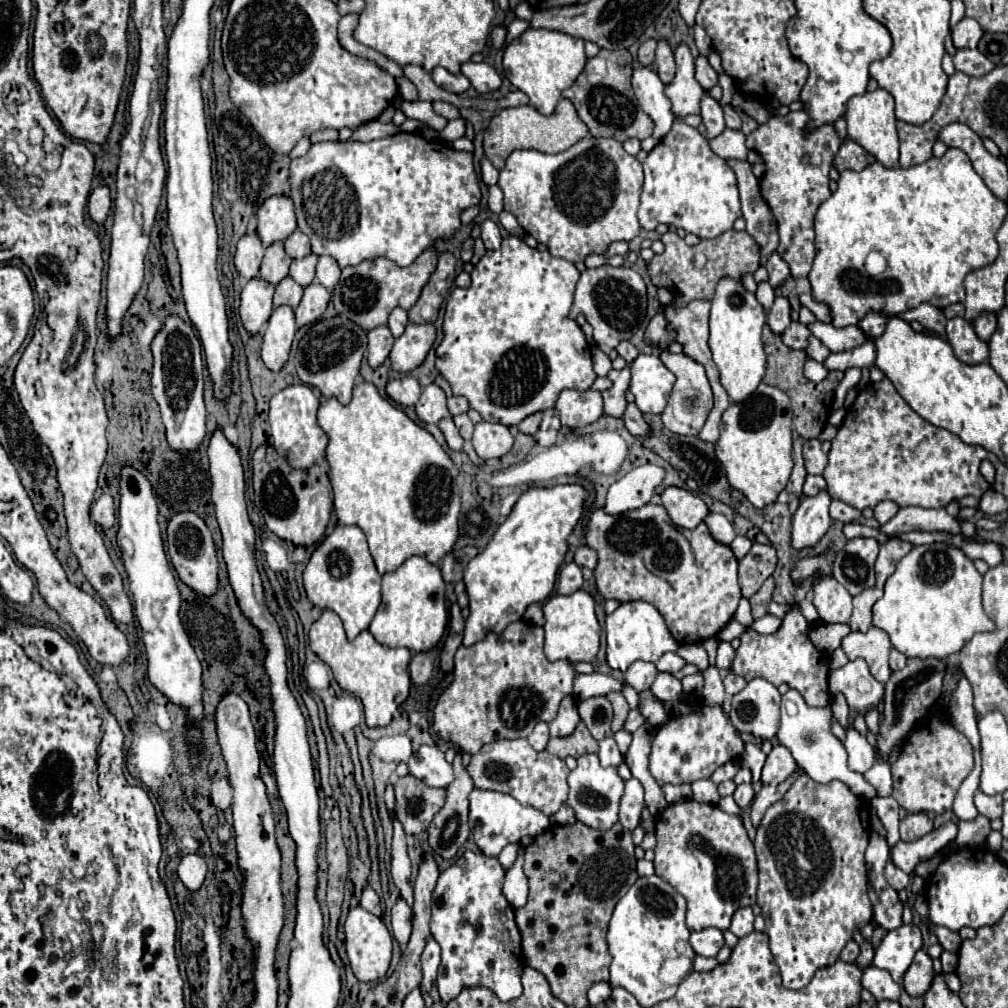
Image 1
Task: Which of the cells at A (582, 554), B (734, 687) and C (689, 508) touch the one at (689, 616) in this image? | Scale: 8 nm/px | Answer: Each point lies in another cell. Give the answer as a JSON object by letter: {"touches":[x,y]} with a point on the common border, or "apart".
{"A":{"touches":[592,550]},"B":"apart","C":{"touches":[674,522]}}

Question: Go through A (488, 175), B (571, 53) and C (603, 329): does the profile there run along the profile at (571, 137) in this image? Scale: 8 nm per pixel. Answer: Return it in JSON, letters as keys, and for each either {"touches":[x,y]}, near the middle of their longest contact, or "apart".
{"A":{"touches":[492,164]},"B":{"touches":[541,112]},"C":"apart"}

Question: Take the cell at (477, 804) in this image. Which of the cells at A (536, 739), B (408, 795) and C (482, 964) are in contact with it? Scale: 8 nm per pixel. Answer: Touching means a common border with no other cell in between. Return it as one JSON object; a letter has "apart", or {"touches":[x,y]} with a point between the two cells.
{"A":"apart","B":"apart","C":{"touches":[489,855]}}

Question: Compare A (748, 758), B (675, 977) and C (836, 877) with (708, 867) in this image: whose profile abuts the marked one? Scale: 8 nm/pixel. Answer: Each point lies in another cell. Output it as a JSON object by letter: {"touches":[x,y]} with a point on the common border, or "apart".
{"A":"apart","B":{"touches":[680,894]},"C":{"touches":[757,868]}}

